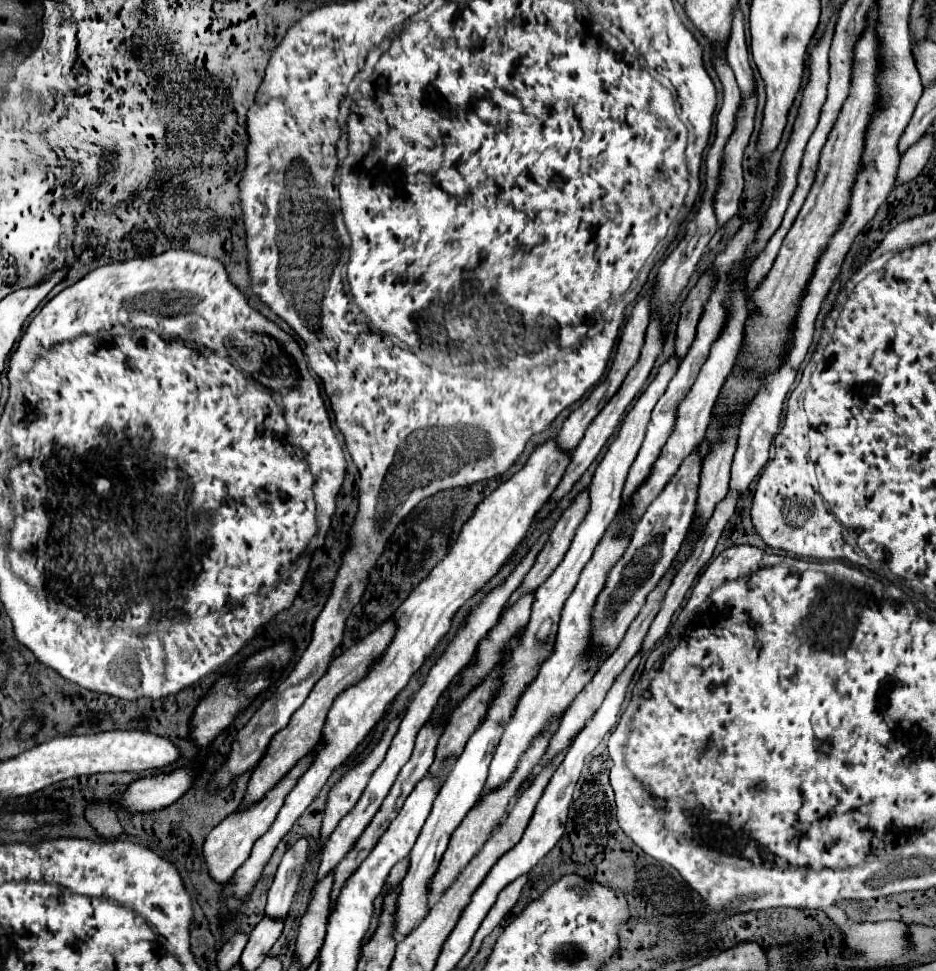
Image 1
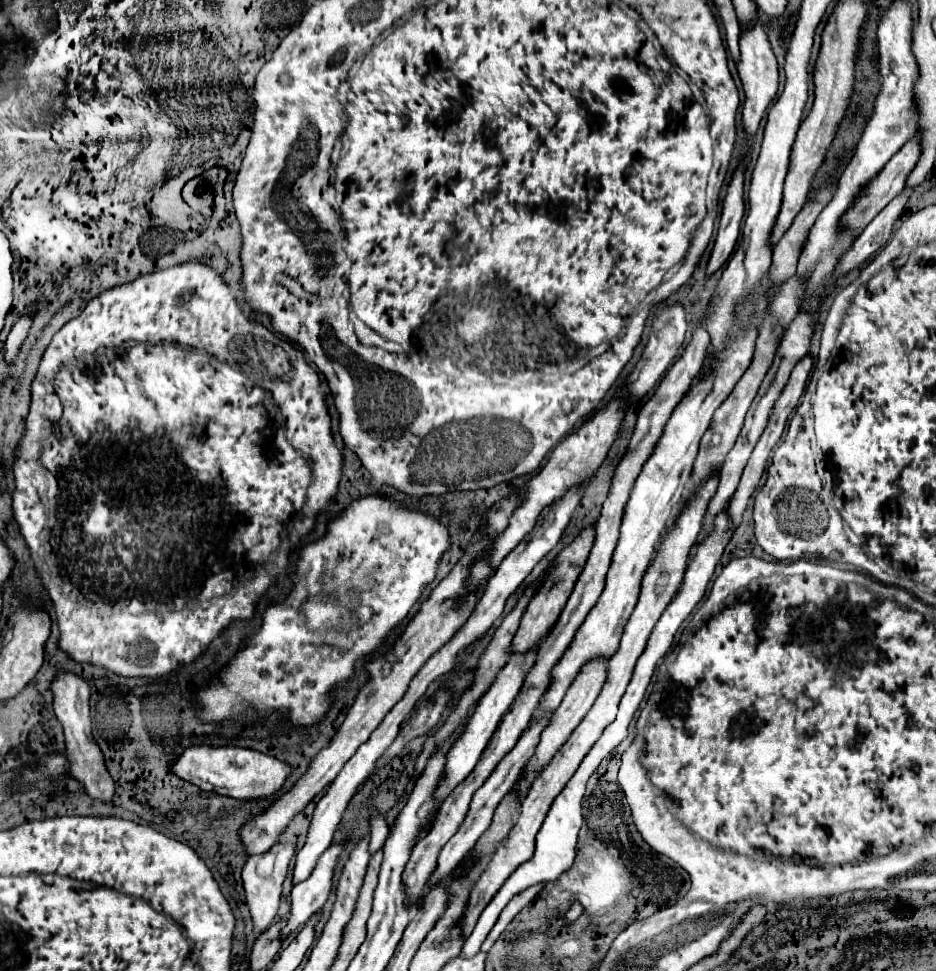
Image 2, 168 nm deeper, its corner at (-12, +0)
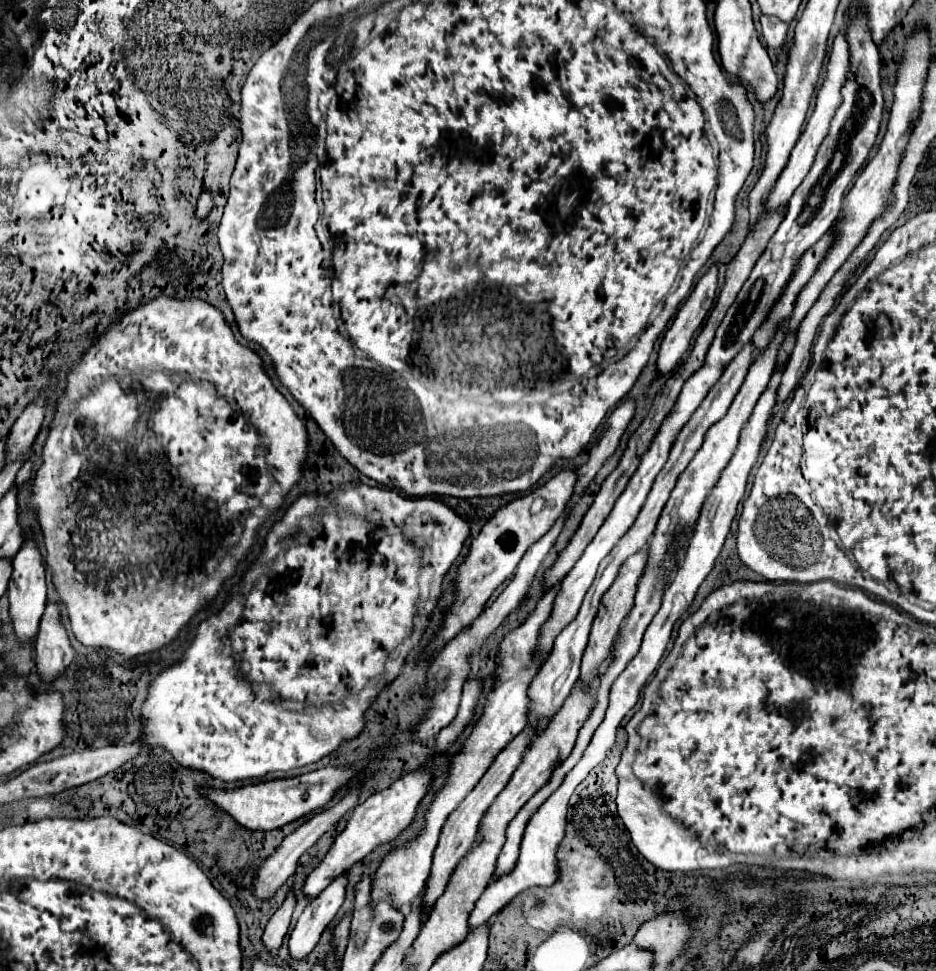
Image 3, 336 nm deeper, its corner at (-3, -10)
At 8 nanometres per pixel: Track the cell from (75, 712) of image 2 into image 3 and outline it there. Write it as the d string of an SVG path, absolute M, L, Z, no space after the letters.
M47 602L45 616L39 624L35 652L39 674L45 682L55 680L55 676L59 676L75 656L75 650L71 648L67 632L61 624L61 610L55 602Z

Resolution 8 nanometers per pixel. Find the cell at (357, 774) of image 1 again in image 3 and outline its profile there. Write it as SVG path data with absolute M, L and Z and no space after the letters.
M367 874L361 876L359 884L357 884L357 900L355 900L355 908L363 908L369 900L369 892L371 892L371 880Z

